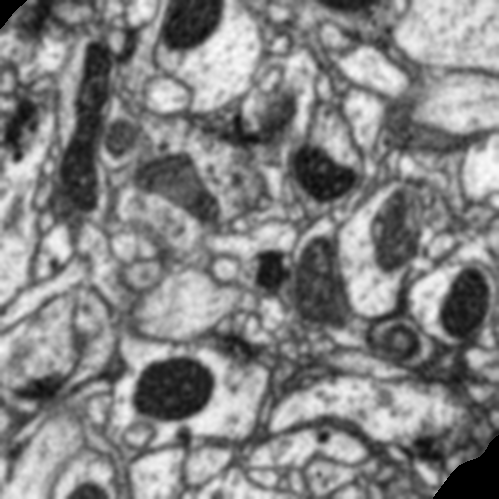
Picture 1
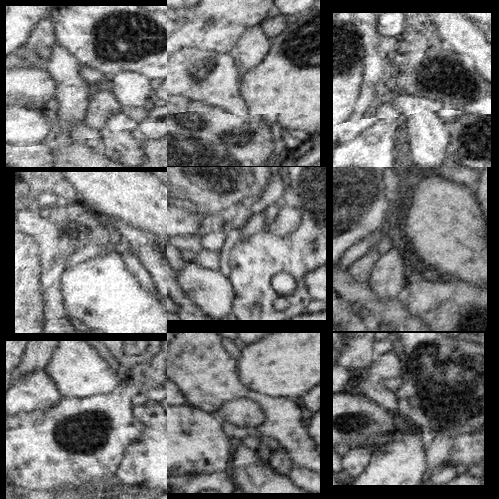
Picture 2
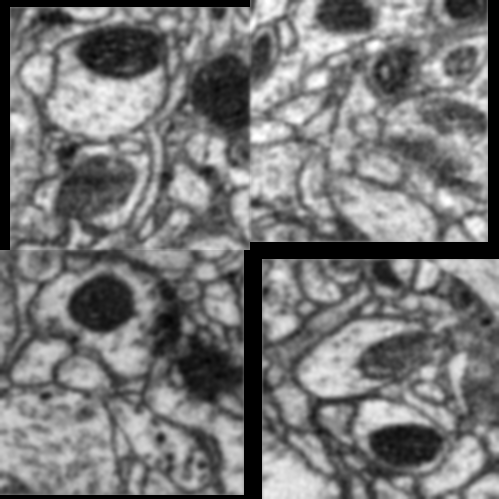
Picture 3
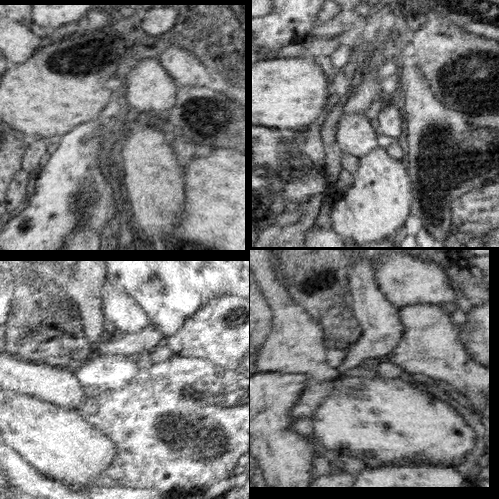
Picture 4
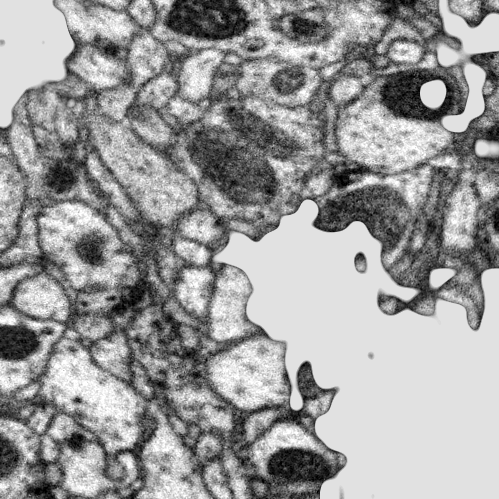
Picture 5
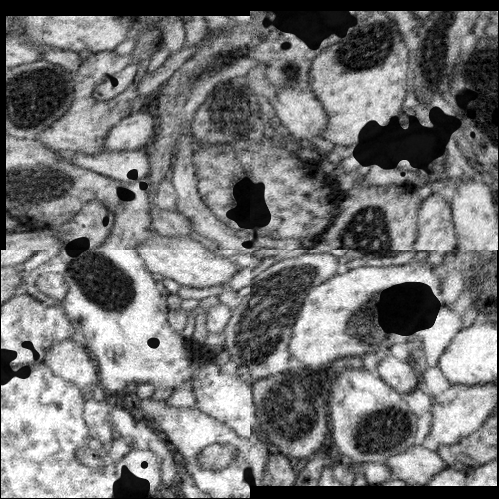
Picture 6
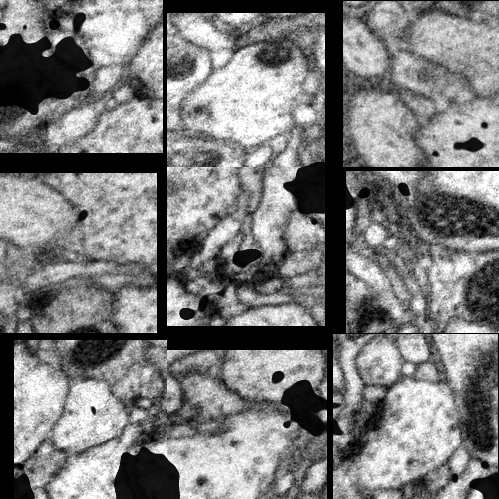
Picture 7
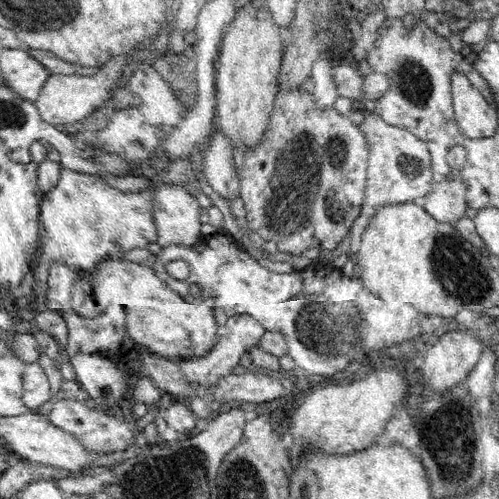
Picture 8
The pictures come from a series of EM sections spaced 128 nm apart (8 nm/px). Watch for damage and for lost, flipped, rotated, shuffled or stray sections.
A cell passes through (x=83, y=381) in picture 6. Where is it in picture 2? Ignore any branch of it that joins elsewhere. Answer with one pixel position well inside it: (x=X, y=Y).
(x=80, y=371)

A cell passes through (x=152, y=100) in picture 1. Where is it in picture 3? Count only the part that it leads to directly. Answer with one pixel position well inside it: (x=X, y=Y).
(x=38, y=73)

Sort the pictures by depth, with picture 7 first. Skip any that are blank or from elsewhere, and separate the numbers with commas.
7, 4, 8, 2, 5, 3, 1, 6

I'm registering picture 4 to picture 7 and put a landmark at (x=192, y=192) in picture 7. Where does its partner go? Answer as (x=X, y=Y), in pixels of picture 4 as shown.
(x=208, y=441)

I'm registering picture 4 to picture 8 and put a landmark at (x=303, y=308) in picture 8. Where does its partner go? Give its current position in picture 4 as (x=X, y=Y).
(x=61, y=215)

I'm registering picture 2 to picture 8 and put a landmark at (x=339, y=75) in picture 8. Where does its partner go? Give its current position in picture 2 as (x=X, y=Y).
(x=98, y=96)

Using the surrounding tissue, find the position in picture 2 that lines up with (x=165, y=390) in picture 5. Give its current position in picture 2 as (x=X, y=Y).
(x=224, y=404)

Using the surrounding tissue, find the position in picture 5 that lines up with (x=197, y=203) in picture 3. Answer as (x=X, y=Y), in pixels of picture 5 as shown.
(x=464, y=271)

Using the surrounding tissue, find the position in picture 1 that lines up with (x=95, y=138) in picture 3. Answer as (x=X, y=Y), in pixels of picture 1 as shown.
(x=240, y=96)

